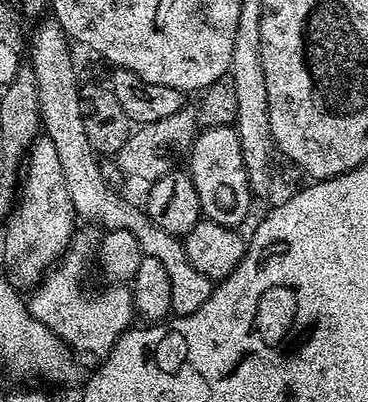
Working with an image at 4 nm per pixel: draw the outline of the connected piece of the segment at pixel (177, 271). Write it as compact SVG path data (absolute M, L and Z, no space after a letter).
M47 18L43 22L31 36L29 66L36 71L37 76L41 128L46 139L51 140L57 150L61 174L65 174L65 190L69 190L76 217L80 221L92 220L93 223L100 224L103 230L129 230L129 234L137 238L143 254L157 258L157 262L162 262L165 270L169 270L171 312L175 316L188 316L201 310L201 306L205 306L205 302L211 297L213 281L205 278L205 274L201 274L201 270L197 270L193 267L193 262L189 262L189 254L185 254L185 246L180 237L163 230L157 222L150 219L142 207L134 208L125 197L107 189L107 180L99 169L100 161L93 146L89 146L89 134L85 134L79 97L81 79L75 73L75 64L71 61L72 45L69 37L55 19Z

